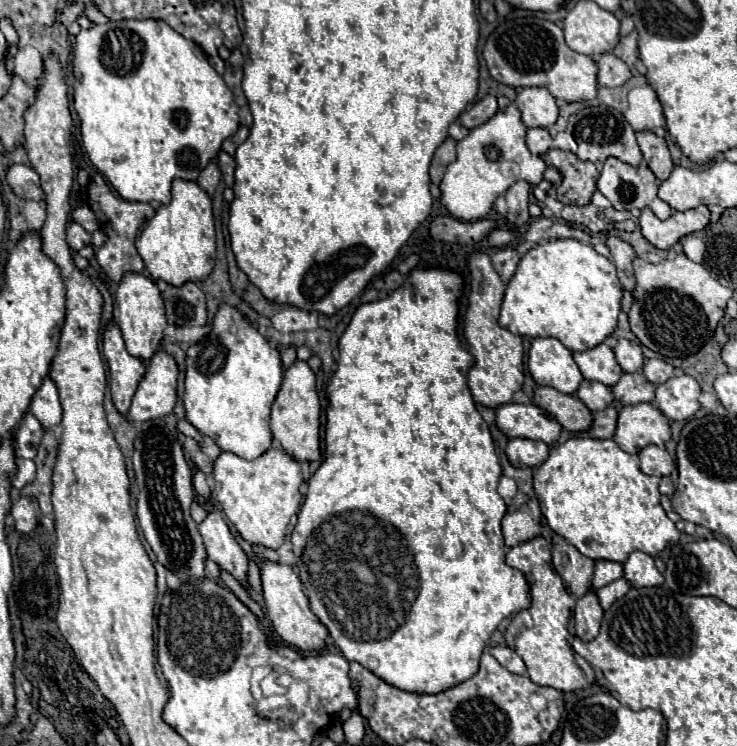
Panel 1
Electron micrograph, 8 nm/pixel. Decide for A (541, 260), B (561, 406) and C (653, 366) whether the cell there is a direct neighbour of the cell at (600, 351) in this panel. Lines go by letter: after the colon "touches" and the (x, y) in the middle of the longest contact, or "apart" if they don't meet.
A: touches (589, 348)
B: apart
C: apart

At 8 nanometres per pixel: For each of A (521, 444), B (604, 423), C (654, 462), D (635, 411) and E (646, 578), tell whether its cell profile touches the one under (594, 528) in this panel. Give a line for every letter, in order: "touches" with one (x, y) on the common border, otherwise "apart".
A: touches (545, 460)
B: touches (595, 437)
C: touches (643, 471)
D: touches (623, 448)
E: touches (641, 551)

